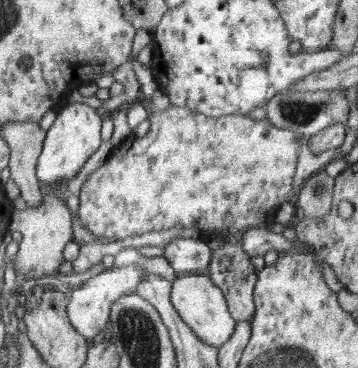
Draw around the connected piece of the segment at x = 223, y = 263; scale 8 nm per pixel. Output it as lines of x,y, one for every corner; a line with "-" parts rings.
230,240
218,249
214,249
214,257
208,269
209,276
227,296
229,310
237,322
252,321
256,313
255,287
259,281
259,271
254,268
250,255
239,244

